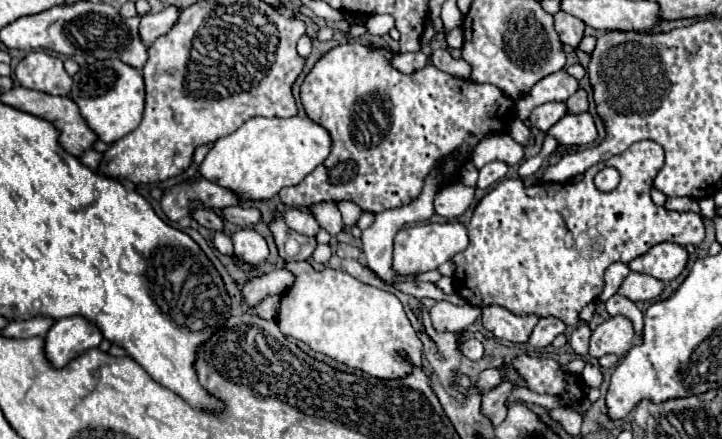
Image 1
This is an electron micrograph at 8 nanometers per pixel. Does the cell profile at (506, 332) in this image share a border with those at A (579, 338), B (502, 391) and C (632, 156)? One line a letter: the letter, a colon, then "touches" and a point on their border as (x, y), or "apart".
A: apart
B: apart
C: touches (511, 311)

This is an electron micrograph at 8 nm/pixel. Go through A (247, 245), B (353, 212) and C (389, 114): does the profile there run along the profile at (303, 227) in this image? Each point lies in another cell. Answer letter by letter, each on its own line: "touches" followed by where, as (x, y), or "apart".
A: apart
B: apart
C: touches (299, 207)

